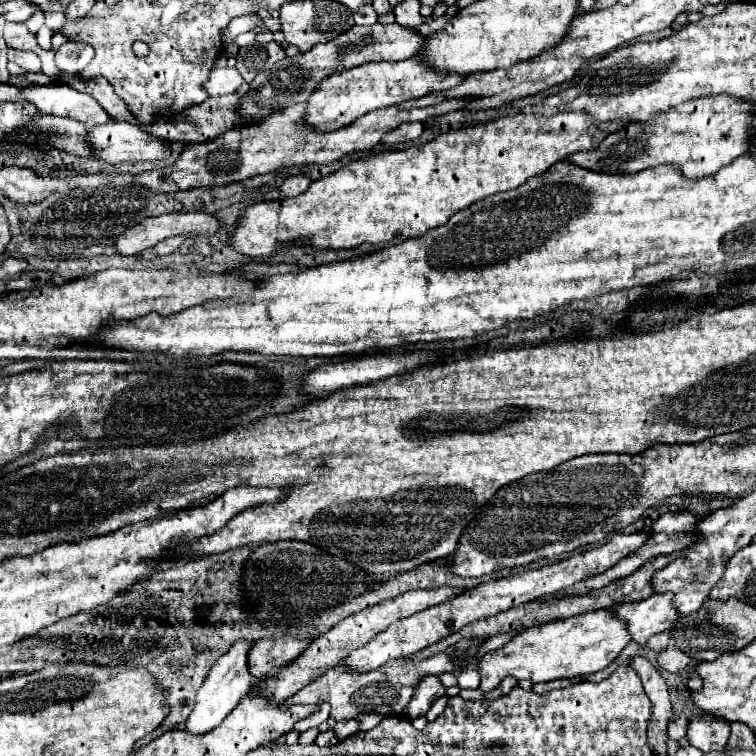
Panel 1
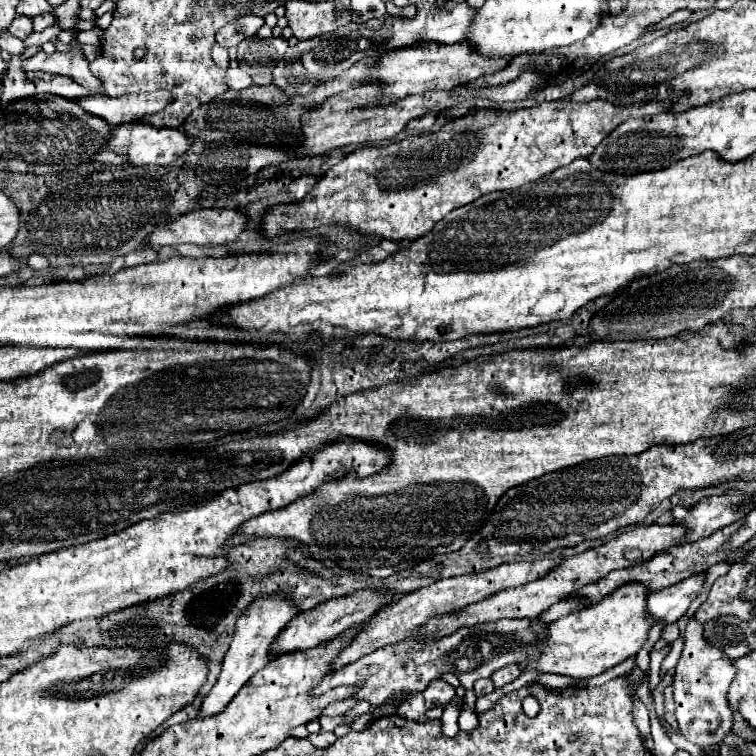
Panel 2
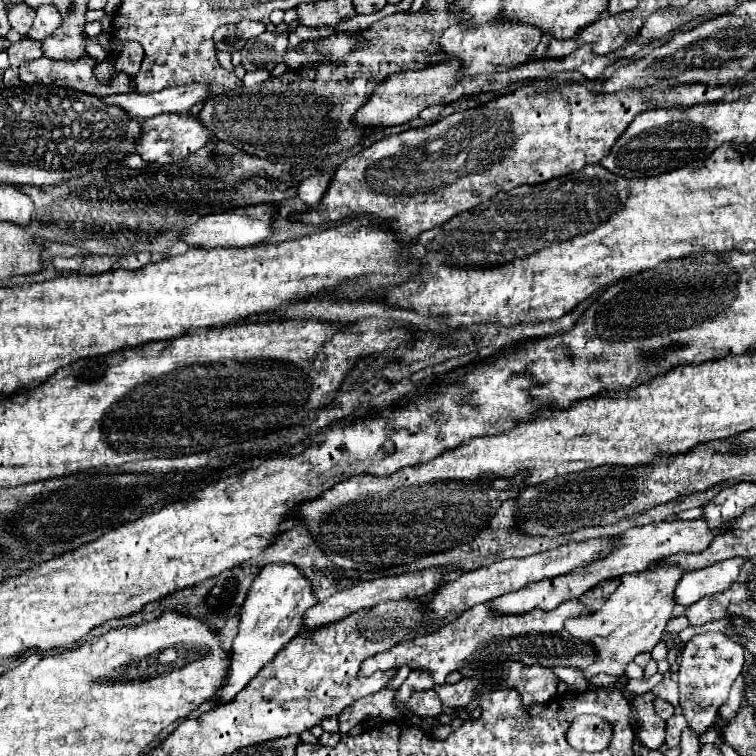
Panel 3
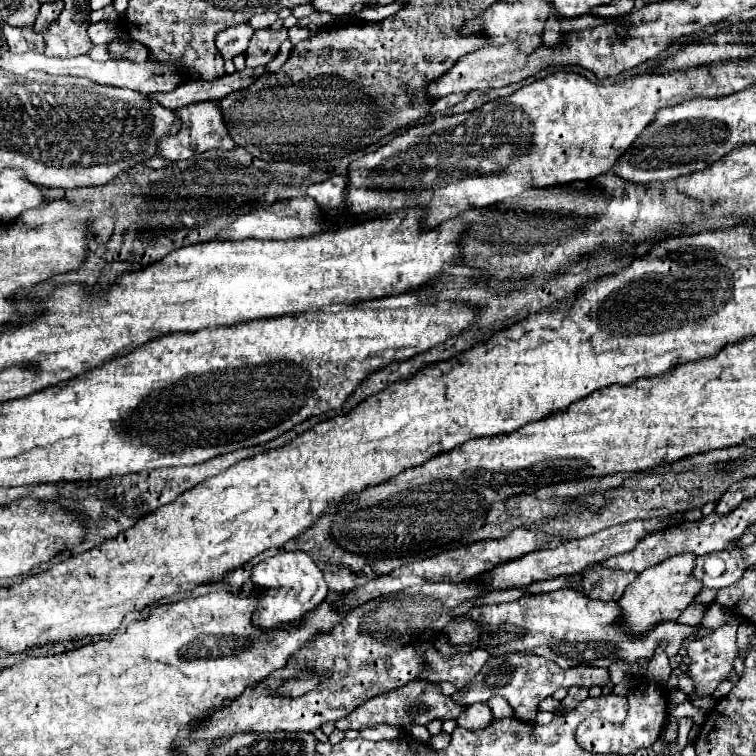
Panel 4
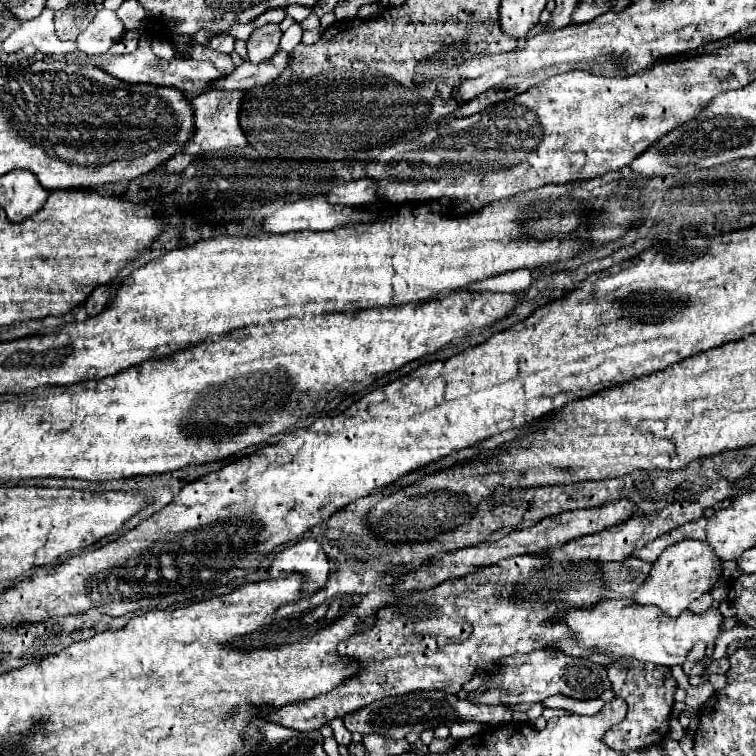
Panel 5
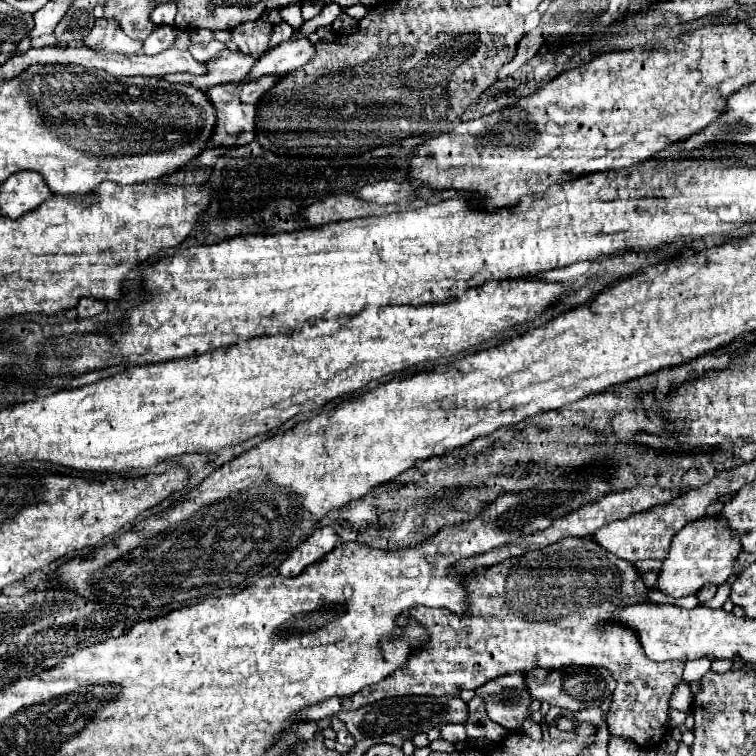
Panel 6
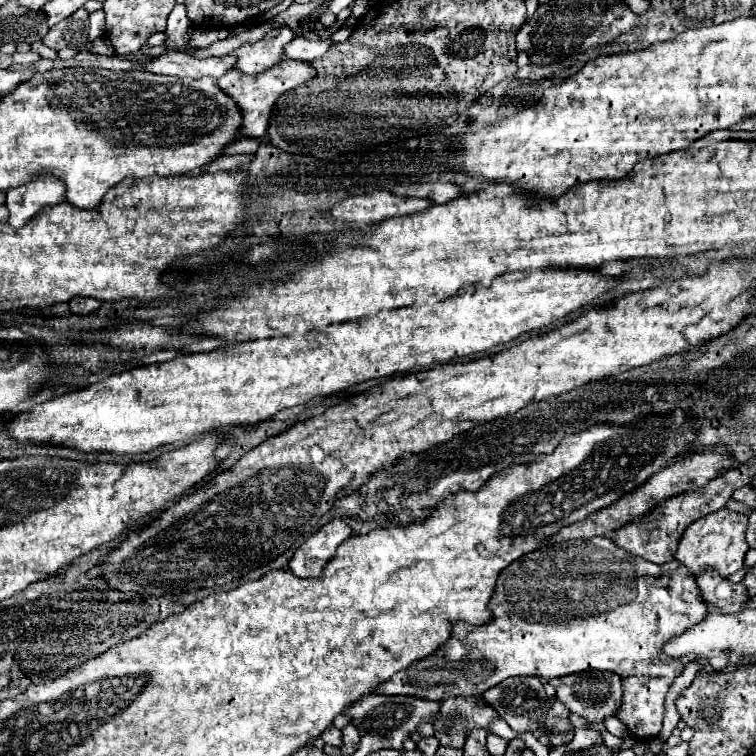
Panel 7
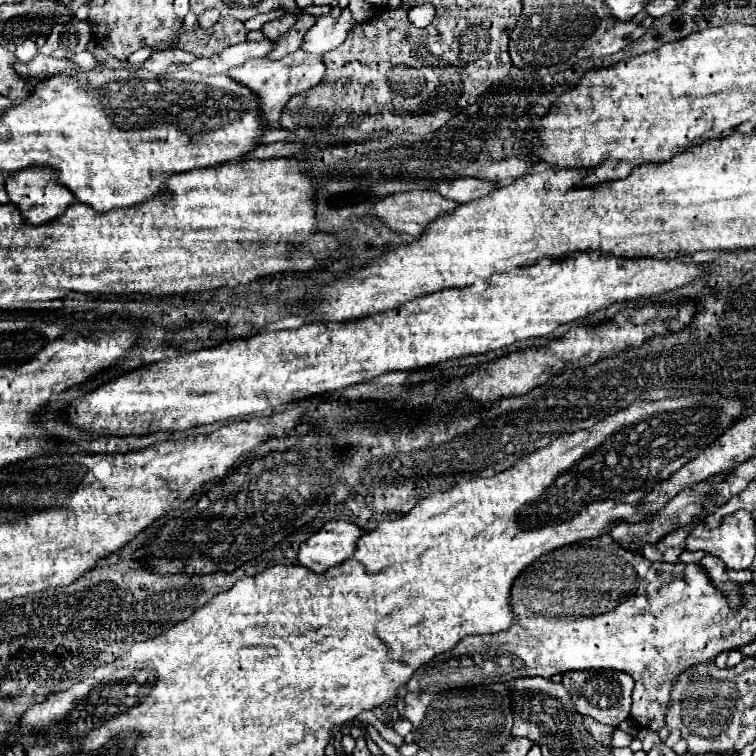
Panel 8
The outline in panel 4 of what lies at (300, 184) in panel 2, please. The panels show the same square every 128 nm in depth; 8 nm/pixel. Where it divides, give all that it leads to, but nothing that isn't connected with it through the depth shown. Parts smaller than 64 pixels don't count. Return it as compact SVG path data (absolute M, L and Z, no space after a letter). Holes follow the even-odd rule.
M332 176L326 182L312 184L308 188L308 194L322 206L330 210L338 210L344 206L344 196L348 192L348 180L342 176Z

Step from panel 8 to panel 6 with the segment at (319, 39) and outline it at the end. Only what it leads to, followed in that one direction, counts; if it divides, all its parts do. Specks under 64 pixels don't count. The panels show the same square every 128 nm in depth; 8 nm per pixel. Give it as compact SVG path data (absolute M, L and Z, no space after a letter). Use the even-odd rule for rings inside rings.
M308 38L282 42L278 44L278 48L270 50L258 60L258 64L250 70L250 78L246 78L246 82L262 78L262 76L294 72L296 68L304 66L314 56L316 56L316 44L310 42Z

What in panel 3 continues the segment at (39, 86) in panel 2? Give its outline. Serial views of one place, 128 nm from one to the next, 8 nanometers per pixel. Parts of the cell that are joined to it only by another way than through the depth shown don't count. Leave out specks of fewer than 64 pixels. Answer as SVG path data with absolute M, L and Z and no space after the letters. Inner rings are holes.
M86 52L76 60L52 60L52 58L36 58L36 60L28 60L18 68L18 76L22 82L42 82L42 84L52 84L52 86L64 86L64 88L74 88L92 96L112 96L112 94L126 94L126 92L134 92L134 80L132 76L124 74L124 72L114 72L114 76L110 78L108 84L100 82L94 74L94 66L96 60L90 58Z

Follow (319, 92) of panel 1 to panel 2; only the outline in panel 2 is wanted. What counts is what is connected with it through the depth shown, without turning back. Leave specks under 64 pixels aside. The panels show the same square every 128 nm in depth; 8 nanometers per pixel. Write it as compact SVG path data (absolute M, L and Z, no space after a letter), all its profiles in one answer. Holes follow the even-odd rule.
M424 42L386 52L380 58L380 70L374 74L374 78L386 84L386 94L382 102L394 102L408 94L422 94L426 90L452 90L456 86L464 86L480 76L504 70L512 58L514 56L500 56L500 58L484 56L478 50L474 50L468 42L458 42L458 44Z

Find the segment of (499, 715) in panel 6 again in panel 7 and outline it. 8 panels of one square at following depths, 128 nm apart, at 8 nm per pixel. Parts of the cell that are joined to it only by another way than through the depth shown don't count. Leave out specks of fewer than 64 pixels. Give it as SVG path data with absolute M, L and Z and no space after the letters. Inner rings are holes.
M514 678L514 682L504 680L484 692L482 697L488 704L492 704L496 708L500 718L506 720L506 724L518 734L536 732L536 730L546 730L546 732L574 730L574 726L570 722L570 710L566 710L566 706L560 704L556 696L548 698L540 678Z

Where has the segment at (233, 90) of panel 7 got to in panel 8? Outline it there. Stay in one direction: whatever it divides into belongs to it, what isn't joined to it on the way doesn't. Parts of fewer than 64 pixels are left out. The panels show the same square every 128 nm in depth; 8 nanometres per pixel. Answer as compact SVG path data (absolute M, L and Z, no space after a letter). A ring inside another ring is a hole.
M298 50L282 60L270 60L270 58L246 60L242 66L232 68L228 74L230 74L230 78L246 84L248 88L254 88L258 92L258 96L262 96L262 108L266 108L266 120L270 120L270 124L276 124L286 102L292 96L316 86L324 78L324 72L326 72L326 64L324 64L322 56Z

